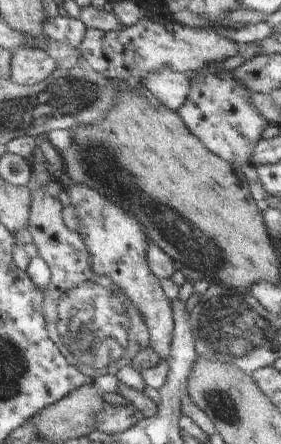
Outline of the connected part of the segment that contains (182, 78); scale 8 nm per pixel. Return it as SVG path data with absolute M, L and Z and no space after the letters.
M169 68L155 70L145 78L141 78L140 82L143 82L151 90L151 94L173 112L178 112L184 106L192 86L186 73Z

